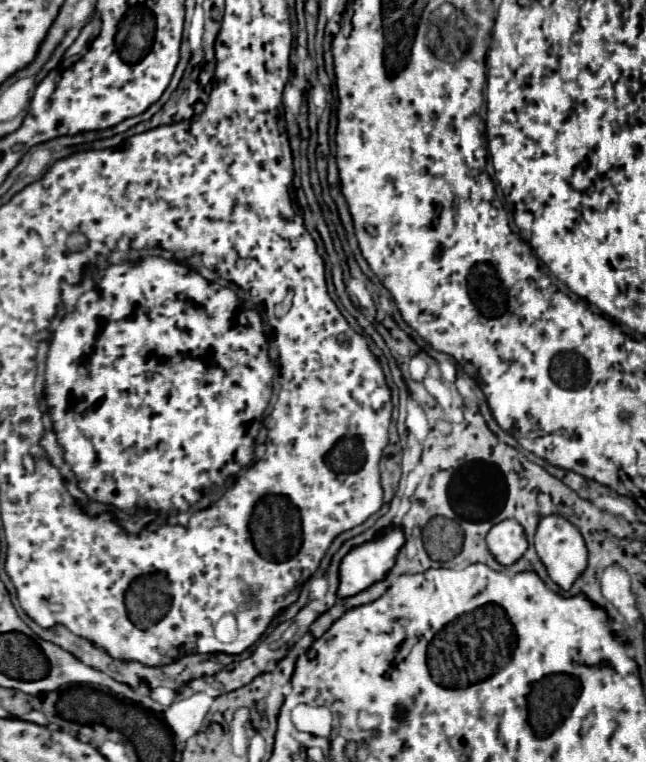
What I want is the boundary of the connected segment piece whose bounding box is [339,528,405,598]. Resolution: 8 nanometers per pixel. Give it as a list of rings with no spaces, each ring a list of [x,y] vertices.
[[[397,528],[381,532],[373,542],[365,542],[353,548],[341,562],[341,590],[339,598],[349,598],[373,582],[385,578],[393,568],[395,556],[403,546],[403,534]]]

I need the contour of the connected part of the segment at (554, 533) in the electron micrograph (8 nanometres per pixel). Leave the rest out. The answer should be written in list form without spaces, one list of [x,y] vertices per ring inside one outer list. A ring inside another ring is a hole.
[[[545,516],[539,526],[537,526],[537,534],[535,534],[535,550],[541,558],[541,562],[545,564],[549,578],[559,584],[563,590],[569,590],[571,584],[575,582],[575,578],[585,570],[587,566],[587,548],[583,542],[581,532],[563,516]]]

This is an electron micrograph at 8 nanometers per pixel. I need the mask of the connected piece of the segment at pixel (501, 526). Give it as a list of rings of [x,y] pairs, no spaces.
[[[503,520],[489,530],[487,546],[499,564],[513,564],[527,550],[525,530],[517,520]]]

